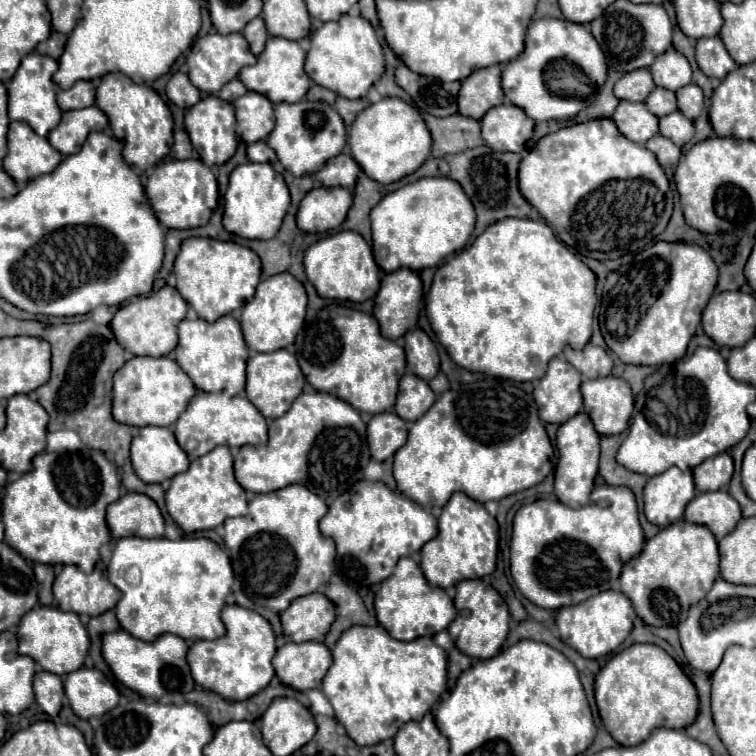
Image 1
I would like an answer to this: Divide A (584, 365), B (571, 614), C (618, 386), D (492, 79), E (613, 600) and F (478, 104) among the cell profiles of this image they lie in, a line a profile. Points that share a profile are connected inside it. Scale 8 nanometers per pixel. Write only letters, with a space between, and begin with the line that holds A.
A
B E
C
D F

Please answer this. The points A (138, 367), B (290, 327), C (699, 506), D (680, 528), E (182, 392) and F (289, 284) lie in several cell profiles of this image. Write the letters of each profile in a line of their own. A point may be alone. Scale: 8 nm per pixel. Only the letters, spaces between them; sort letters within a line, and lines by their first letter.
A E
B F
C
D

